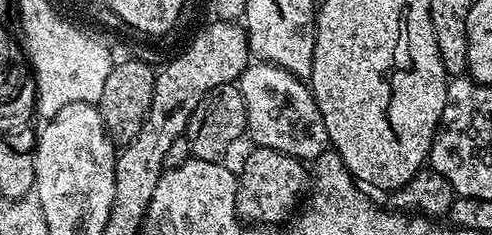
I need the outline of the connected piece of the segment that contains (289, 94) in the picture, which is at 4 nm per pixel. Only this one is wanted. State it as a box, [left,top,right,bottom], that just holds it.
[238,61,329,161]

